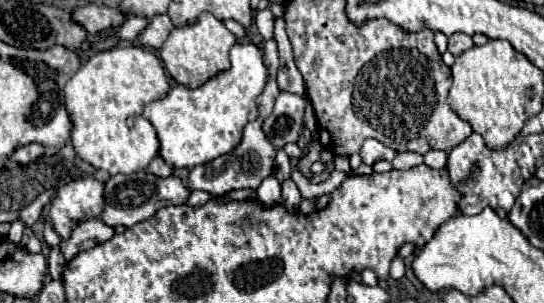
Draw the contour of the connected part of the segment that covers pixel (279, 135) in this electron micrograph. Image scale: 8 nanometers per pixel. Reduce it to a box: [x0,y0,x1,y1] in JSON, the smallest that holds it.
[262,92,306,150]

